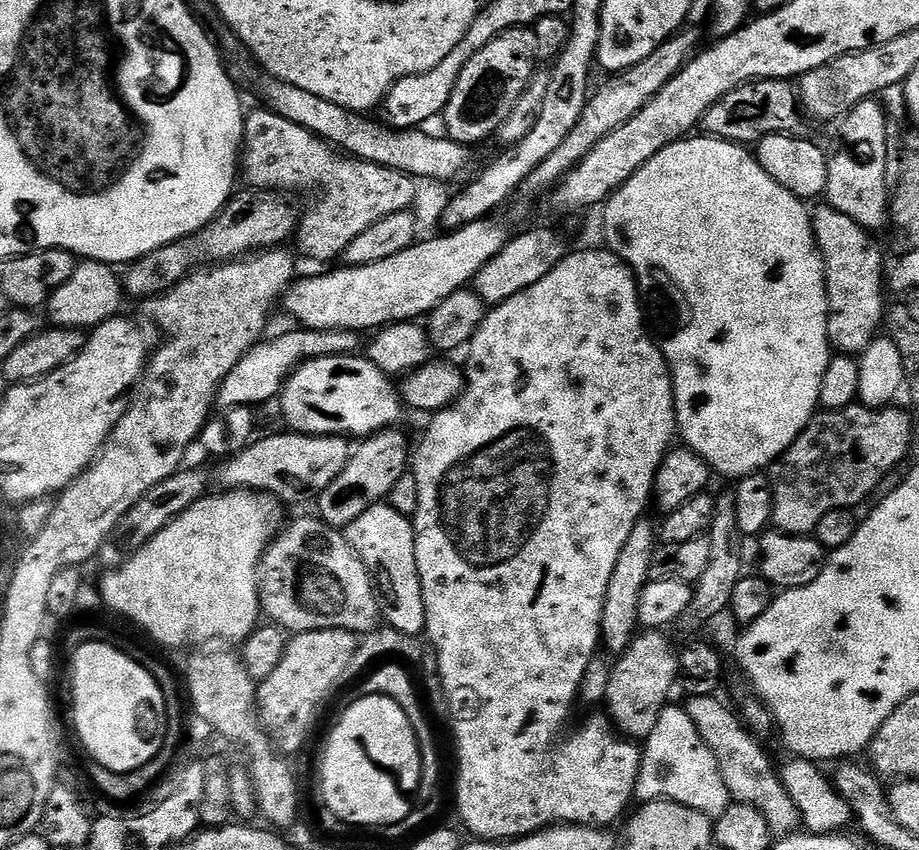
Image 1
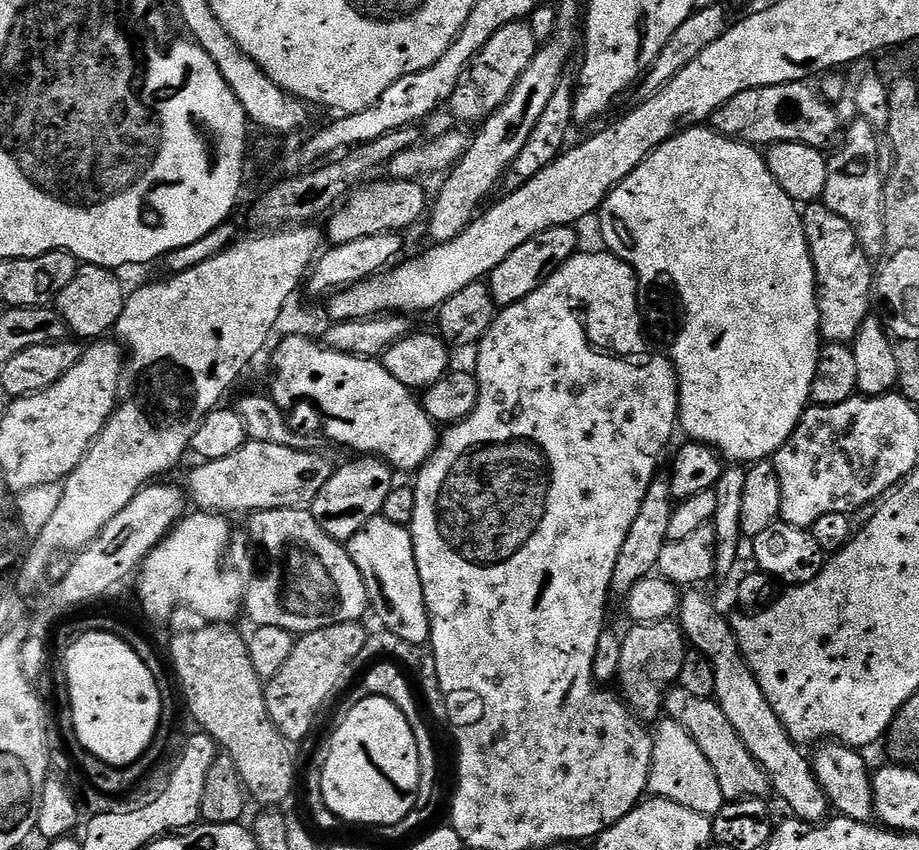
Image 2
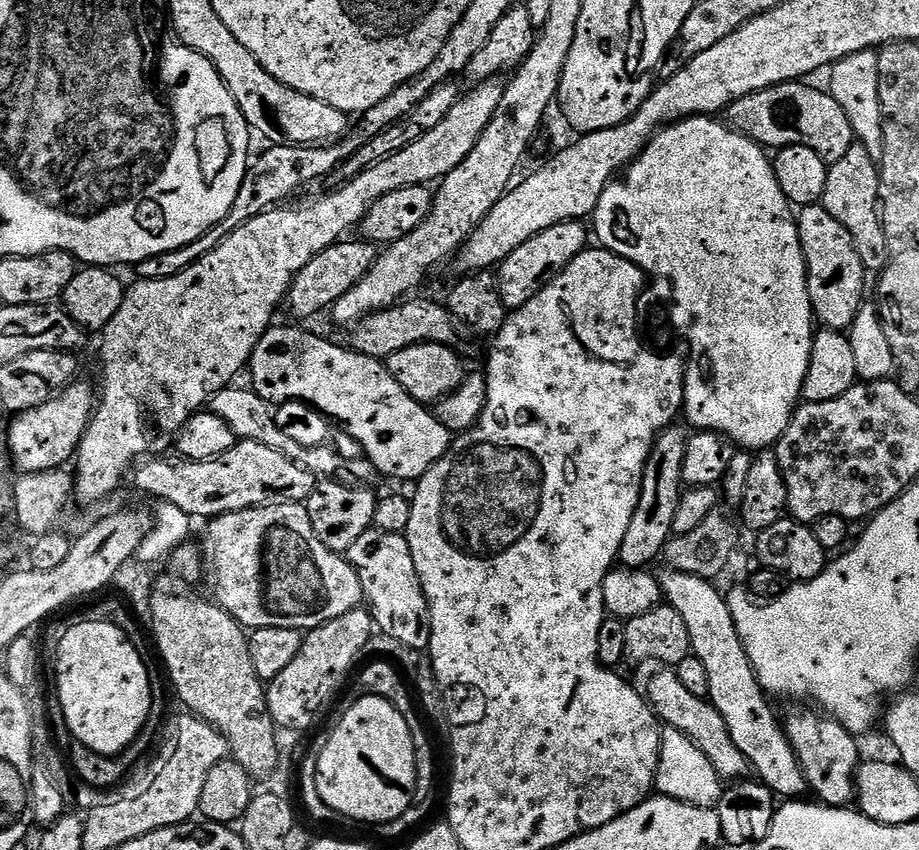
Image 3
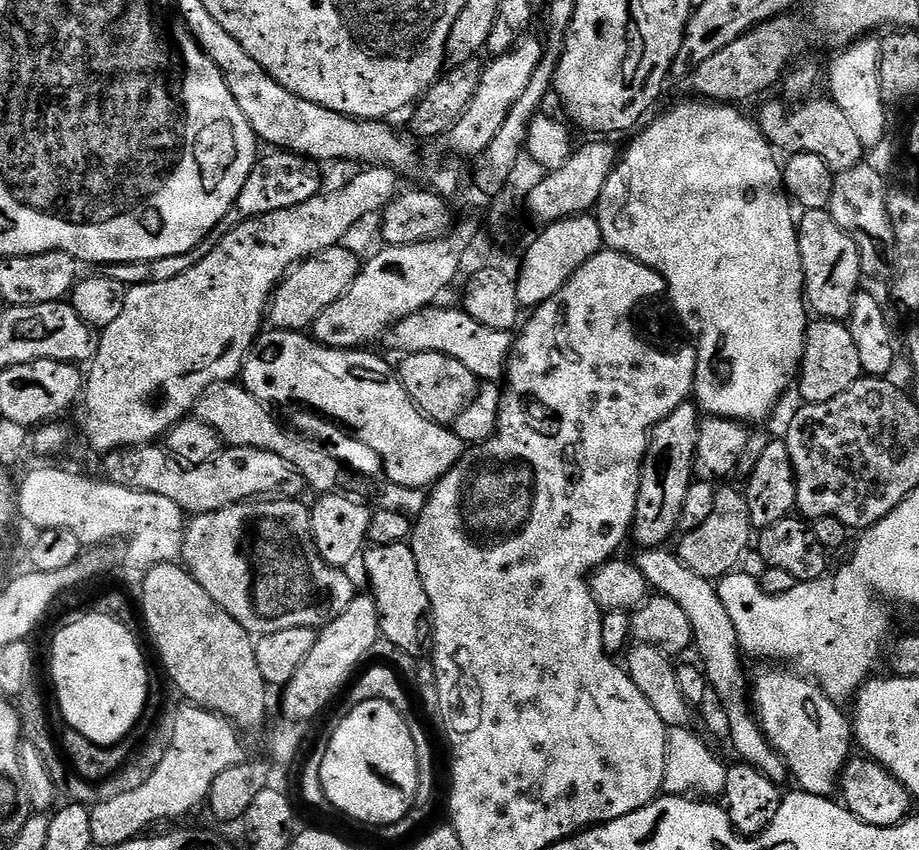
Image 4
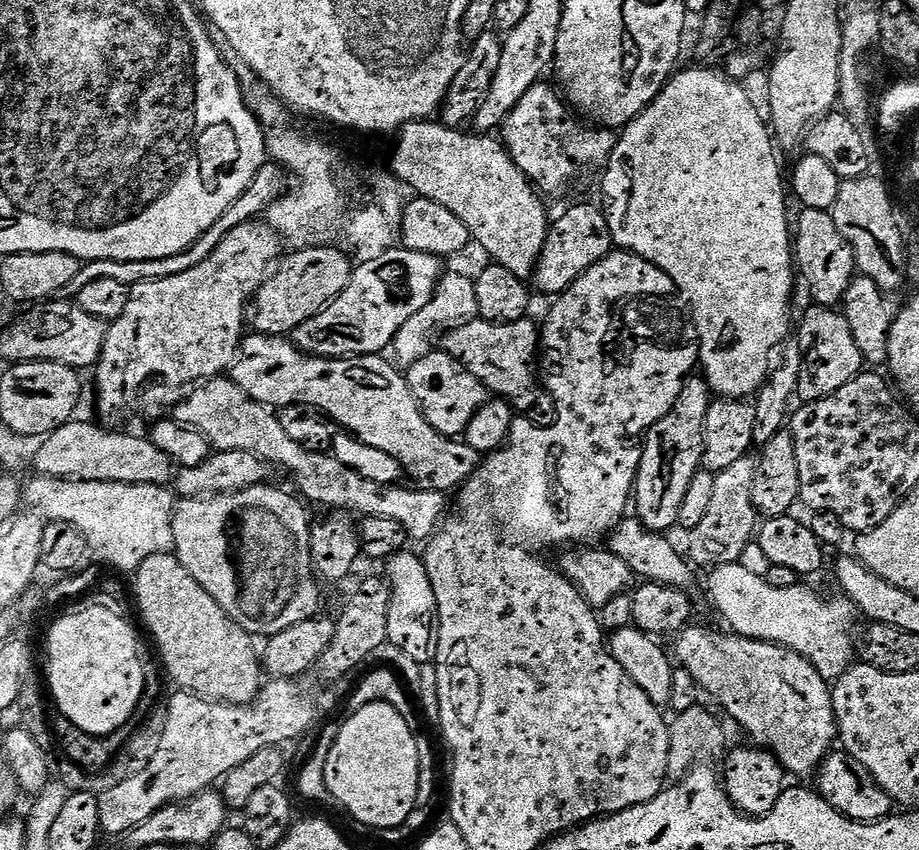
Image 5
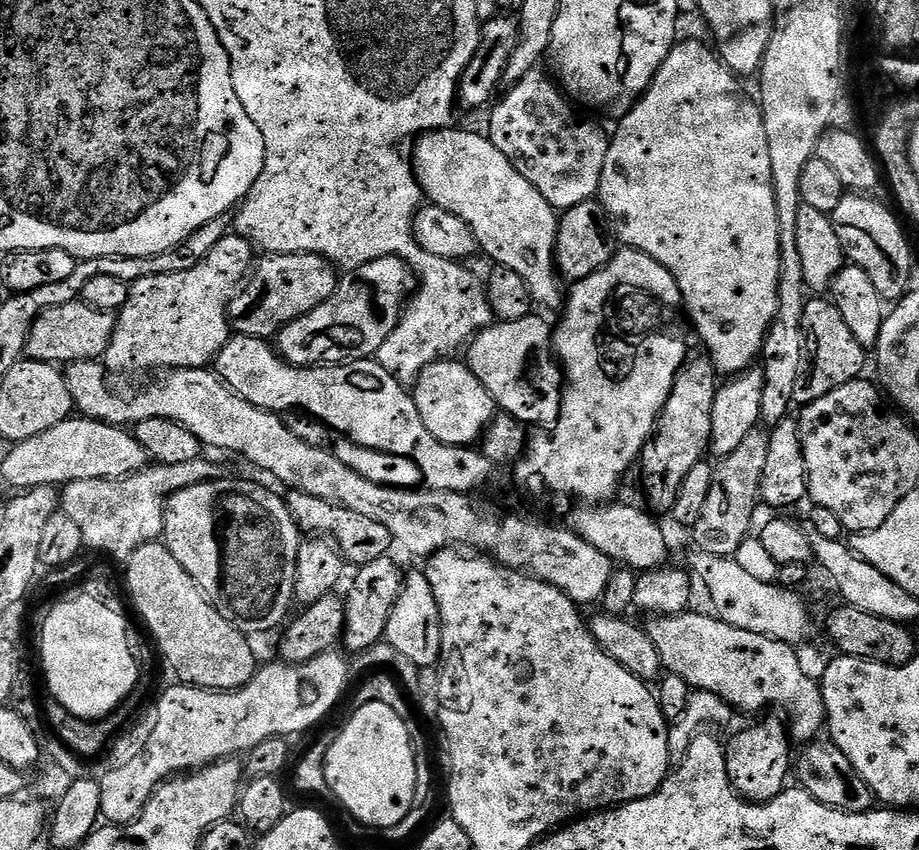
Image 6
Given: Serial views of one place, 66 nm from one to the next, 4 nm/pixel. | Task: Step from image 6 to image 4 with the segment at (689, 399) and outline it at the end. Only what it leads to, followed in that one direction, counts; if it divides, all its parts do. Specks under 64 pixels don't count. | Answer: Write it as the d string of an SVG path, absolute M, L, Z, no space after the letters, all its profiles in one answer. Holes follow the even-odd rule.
M685 402L662 422L658 422L648 433L648 449L640 471L638 502L632 519L631 539L636 539L637 549L658 548L667 545L672 535L677 535L676 523L682 514L682 502L686 490L694 482L692 462L698 442L701 413L697 405Z

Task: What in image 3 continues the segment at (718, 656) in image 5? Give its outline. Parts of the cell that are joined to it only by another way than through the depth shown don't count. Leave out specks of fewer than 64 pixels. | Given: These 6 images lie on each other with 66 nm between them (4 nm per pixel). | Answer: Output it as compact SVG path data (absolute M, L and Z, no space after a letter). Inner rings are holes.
M800 706L783 721L788 740L802 768L811 795L829 808L846 808L853 803L856 794L856 771L862 763L857 737L845 730L837 720L823 711L807 712Z

